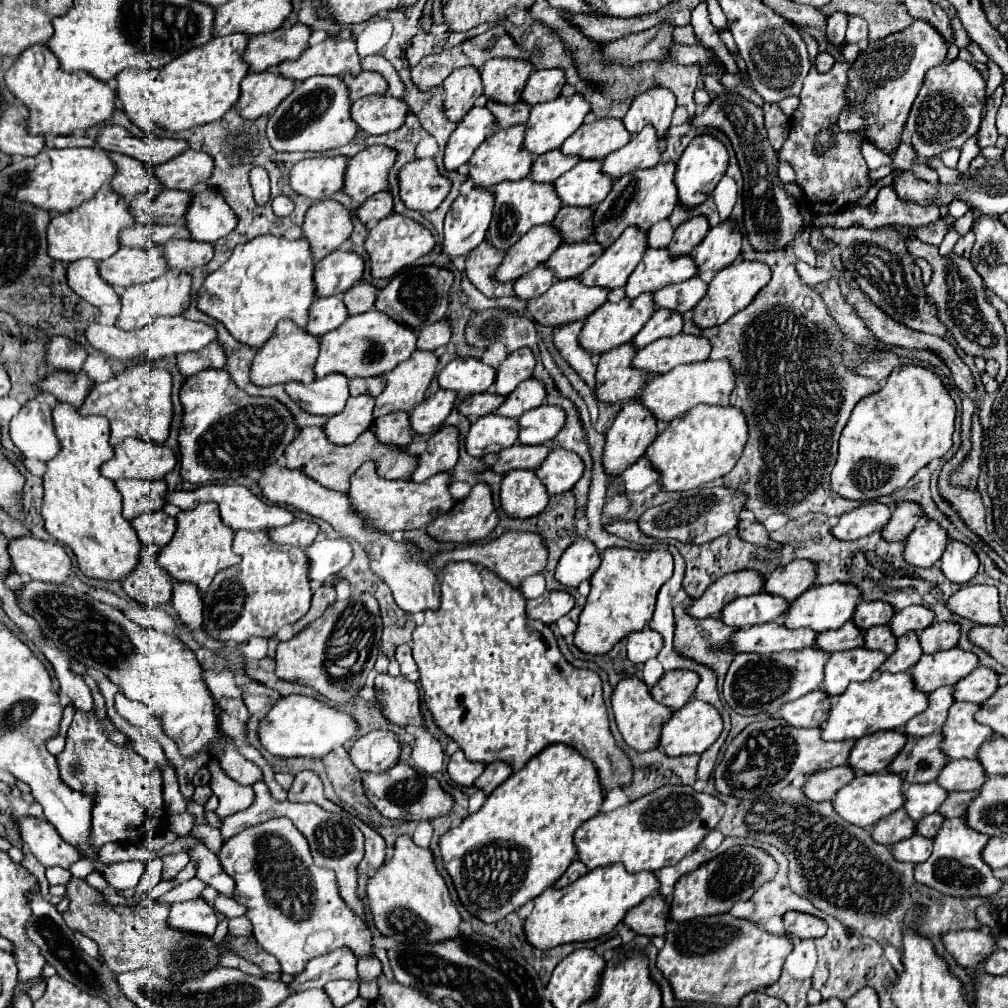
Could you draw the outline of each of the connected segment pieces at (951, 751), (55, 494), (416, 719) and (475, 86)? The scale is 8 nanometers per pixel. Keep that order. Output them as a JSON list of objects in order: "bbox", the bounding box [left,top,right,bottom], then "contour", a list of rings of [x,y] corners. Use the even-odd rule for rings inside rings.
[{"bbox":[943,702,991,758],"contour":[[[955,702],[949,708],[949,718],[943,726],[943,750],[949,758],[975,758],[975,752],[991,740],[991,728],[983,728],[975,720],[975,712],[979,704],[971,702]]]},{"bbox":[43,402,141,580],"contour":[[[55,402],[53,426],[61,442],[61,452],[47,460],[43,476],[43,508],[47,532],[67,544],[85,576],[99,580],[123,580],[139,560],[141,542],[131,524],[121,514],[121,496],[99,468],[113,456],[109,444],[109,424],[105,416],[83,416],[67,402]]]},{"bbox":[375,674,425,726],"contour":[[[379,674],[375,678],[375,688],[379,690],[377,700],[383,704],[383,716],[389,718],[397,726],[423,726],[425,718],[419,708],[419,688],[417,684],[409,682],[405,676],[389,676],[389,674]]]},{"bbox":[443,68,483,120],"contour":[[[457,68],[443,82],[445,88],[445,116],[449,120],[461,120],[483,94],[483,80],[479,80],[479,70]]]}]

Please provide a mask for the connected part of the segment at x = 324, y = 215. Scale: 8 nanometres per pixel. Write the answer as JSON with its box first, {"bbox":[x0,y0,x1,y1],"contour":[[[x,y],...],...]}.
{"bbox":[303,200,351,260],"contour":[[[321,200],[307,210],[303,232],[303,238],[311,244],[313,258],[321,260],[351,236],[351,212],[337,200]]]}

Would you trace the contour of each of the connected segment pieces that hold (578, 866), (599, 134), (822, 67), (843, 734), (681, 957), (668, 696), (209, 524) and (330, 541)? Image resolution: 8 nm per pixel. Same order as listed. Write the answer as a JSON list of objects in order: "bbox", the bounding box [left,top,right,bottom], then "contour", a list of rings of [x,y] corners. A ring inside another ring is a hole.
[{"bbox":[555,860,587,888],"contour":[[[575,860],[567,870],[565,870],[565,874],[555,882],[555,886],[557,888],[563,888],[563,886],[567,886],[567,884],[571,884],[573,880],[577,880],[579,876],[583,876],[583,874],[587,874],[587,866],[583,866],[583,862],[581,860]]]},{"bbox":[561,118,631,160],"contour":[[[603,118],[591,124],[583,124],[561,146],[563,154],[579,154],[581,158],[603,160],[607,154],[619,150],[629,142],[631,134],[623,126],[623,120]]]},{"bbox":[816,51,835,73],"contour":[[[827,51],[821,52],[816,58],[816,68],[821,73],[828,72],[834,65],[835,60],[833,56]]]},{"bbox":[823,672,927,740],"contour":[[[881,672],[867,682],[853,682],[841,696],[833,700],[827,724],[823,724],[823,740],[847,740],[861,738],[879,730],[903,728],[913,716],[927,710],[927,694],[915,688],[911,674],[907,672]]]},{"bbox":[657,914,793,1006],"contour":[[[733,914],[703,916],[687,922],[669,922],[665,946],[657,966],[671,982],[679,1000],[737,1006],[743,996],[779,980],[787,954],[793,950],[789,936],[765,932],[759,924]]]},{"bbox":[651,670,699,710],"contour":[[[671,670],[665,672],[663,678],[651,688],[651,696],[669,706],[671,710],[683,708],[695,694],[699,684],[699,674],[691,670]]]},{"bbox":[157,502,239,592],"contour":[[[203,502],[191,512],[177,514],[177,532],[167,548],[161,550],[157,562],[171,574],[173,580],[187,580],[205,592],[219,570],[239,564],[239,556],[231,550],[231,542],[233,530],[227,528],[223,520],[219,520],[219,506]]]},{"bbox":[307,538,353,584],"contour":[[[317,538],[307,548],[307,556],[311,560],[309,578],[323,584],[335,584],[341,568],[351,562],[353,550],[343,538]]]}]

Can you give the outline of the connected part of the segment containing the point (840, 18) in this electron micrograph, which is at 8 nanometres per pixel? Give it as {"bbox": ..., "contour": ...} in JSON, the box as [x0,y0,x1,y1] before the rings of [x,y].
{"bbox":[827,12,847,44],"contour":[[[833,12],[827,20],[827,40],[831,44],[845,42],[845,30],[847,30],[847,14],[845,12]]]}

